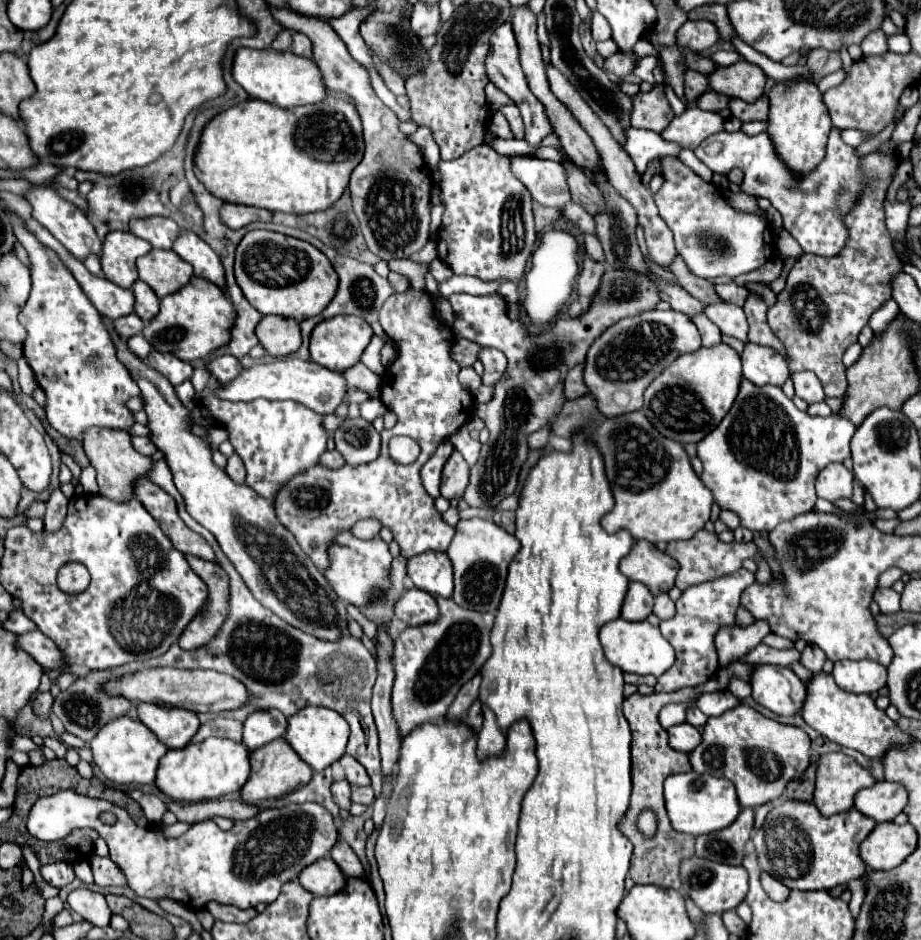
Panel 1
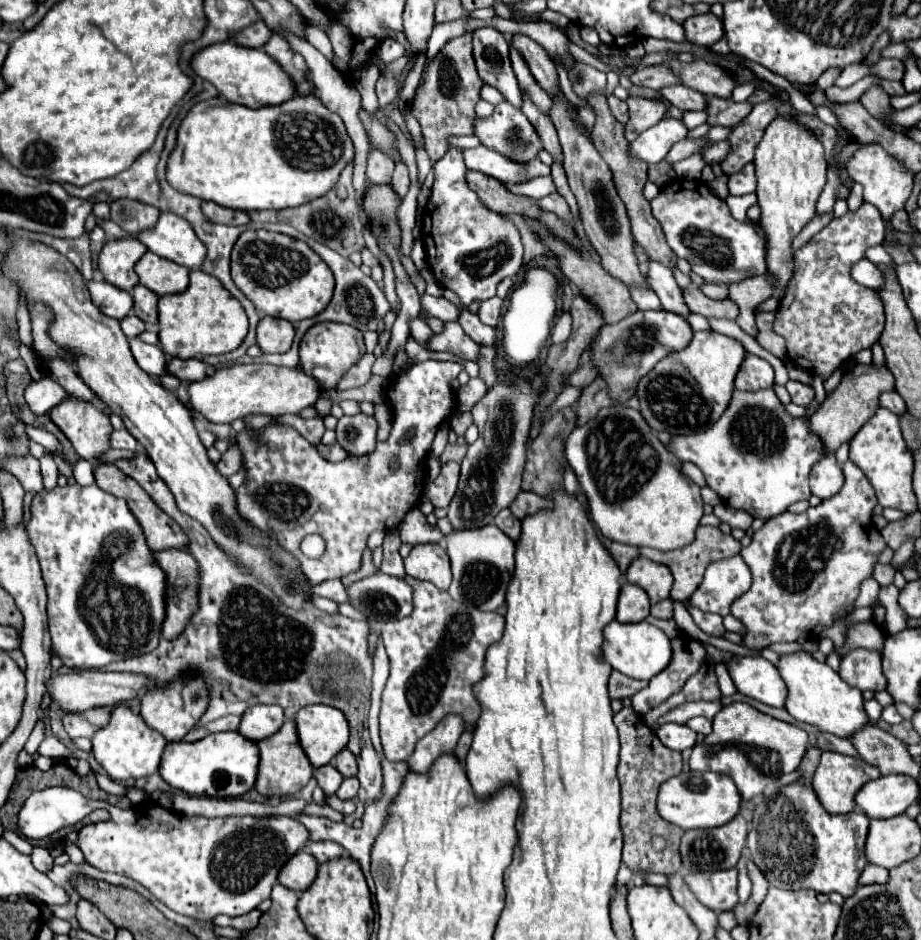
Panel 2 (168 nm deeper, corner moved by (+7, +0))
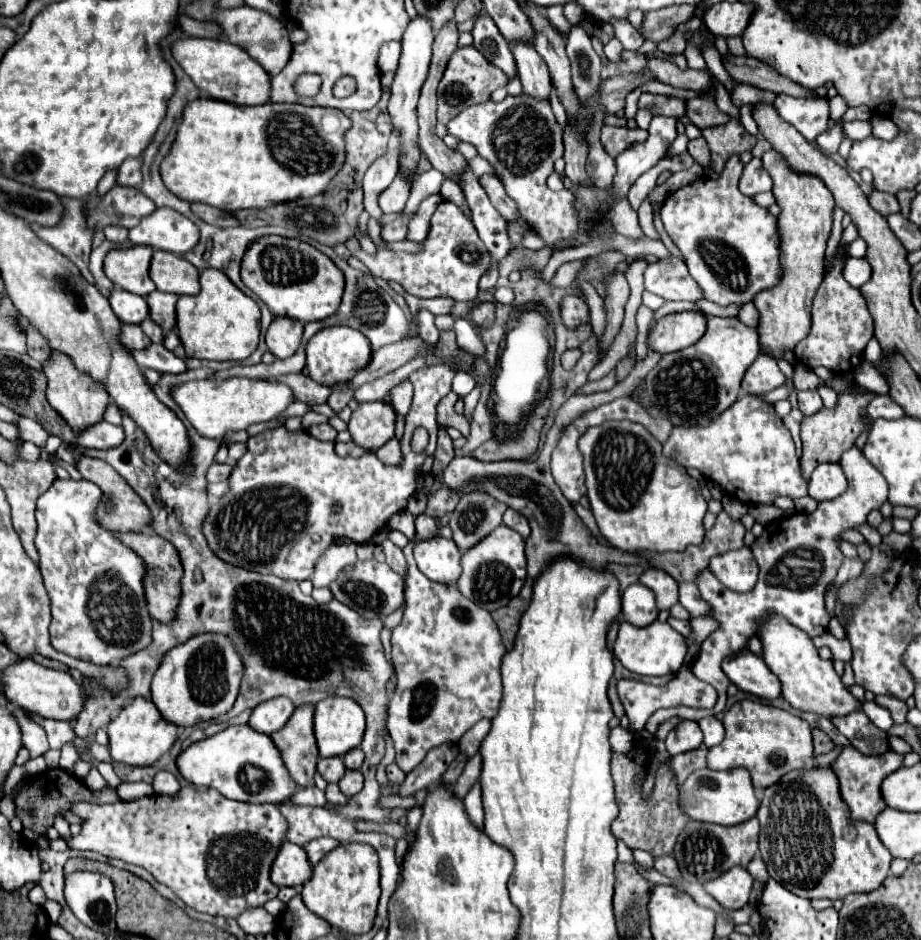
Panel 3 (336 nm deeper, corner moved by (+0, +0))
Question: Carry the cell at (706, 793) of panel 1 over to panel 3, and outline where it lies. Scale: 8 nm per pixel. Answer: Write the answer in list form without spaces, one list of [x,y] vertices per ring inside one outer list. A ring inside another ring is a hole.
[[[709,768],[695,770],[679,788],[679,806],[685,816],[699,822],[711,822],[719,826],[735,826],[755,816],[759,800],[753,790],[749,772],[745,768],[719,770],[713,772]]]

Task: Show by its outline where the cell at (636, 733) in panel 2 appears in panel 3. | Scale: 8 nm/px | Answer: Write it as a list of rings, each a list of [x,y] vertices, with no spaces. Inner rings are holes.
[[[635,742],[633,748],[625,754],[617,754],[617,752],[613,754],[611,770],[613,770],[613,776],[619,776],[619,782],[615,784],[619,816],[613,822],[611,830],[631,850],[639,848],[639,850],[653,854],[655,858],[671,856],[675,842],[677,842],[677,834],[683,832],[689,818],[685,818],[685,814],[681,814],[681,808],[677,806],[677,796],[679,796],[677,780],[675,780],[675,772],[671,770],[669,762],[663,762],[657,766],[651,796],[643,798],[641,790],[643,790],[643,784],[651,770],[649,764],[653,764],[653,748],[645,742]]]

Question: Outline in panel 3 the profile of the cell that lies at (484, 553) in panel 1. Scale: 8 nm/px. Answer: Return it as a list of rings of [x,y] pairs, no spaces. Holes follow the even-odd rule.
[[[501,524],[495,528],[489,536],[479,540],[473,548],[465,550],[461,556],[461,576],[457,580],[459,592],[469,598],[471,602],[477,602],[477,606],[483,606],[485,610],[493,612],[501,606],[505,606],[513,596],[517,596],[527,580],[525,572],[525,542],[521,534]]]

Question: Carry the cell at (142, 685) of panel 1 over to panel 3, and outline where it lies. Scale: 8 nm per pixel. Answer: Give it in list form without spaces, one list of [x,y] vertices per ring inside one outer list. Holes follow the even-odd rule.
[[[25,658],[19,664],[9,666],[1,674],[1,684],[3,684],[3,692],[9,698],[9,702],[25,708],[27,712],[35,712],[45,718],[63,720],[63,722],[73,722],[83,712],[85,702],[89,700],[85,686],[79,684],[77,680],[73,680],[69,672],[45,668],[29,658]]]

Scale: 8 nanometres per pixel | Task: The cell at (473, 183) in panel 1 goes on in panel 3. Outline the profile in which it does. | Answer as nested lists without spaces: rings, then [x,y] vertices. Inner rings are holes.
[[[445,200],[437,206],[429,234],[423,240],[421,254],[407,254],[407,252],[391,252],[391,250],[377,250],[375,256],[369,256],[363,250],[353,252],[373,276],[383,280],[399,282],[405,292],[419,296],[419,298],[435,298],[435,296],[453,296],[459,302],[471,302],[477,298],[477,282],[481,276],[493,266],[493,258],[489,250],[477,236],[477,230],[471,218],[453,202]]]

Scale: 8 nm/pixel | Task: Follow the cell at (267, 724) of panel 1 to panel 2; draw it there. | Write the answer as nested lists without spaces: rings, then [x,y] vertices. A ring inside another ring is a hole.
[[[258,704],[258,706],[250,706],[242,714],[242,722],[240,722],[238,732],[244,738],[250,738],[252,742],[258,742],[262,738],[272,736],[282,724],[284,724],[284,712],[282,712],[280,706]]]

